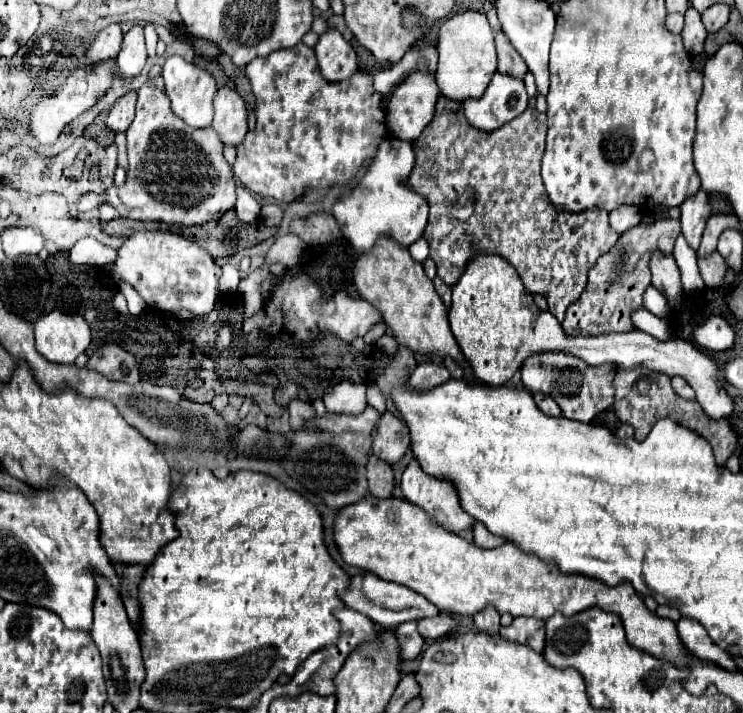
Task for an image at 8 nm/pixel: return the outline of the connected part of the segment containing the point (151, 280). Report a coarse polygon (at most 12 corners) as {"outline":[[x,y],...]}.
{"outline":[[137,232],[113,266],[153,308],[203,316],[221,266],[179,234]]}

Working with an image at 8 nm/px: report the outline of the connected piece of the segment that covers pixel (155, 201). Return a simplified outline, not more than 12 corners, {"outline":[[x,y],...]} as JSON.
{"outline":[[145,82],[129,170],[103,202],[131,220],[205,224],[235,206],[213,128]]}

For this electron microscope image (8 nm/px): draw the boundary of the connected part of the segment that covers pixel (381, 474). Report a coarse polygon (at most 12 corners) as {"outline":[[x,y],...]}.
{"outline":[[369,456],[369,492],[391,498],[395,476],[387,462]]}

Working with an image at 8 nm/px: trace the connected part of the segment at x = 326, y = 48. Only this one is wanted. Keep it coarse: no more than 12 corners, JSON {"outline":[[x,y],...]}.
{"outline":[[335,28],[315,54],[325,80],[355,74],[355,50]]}

